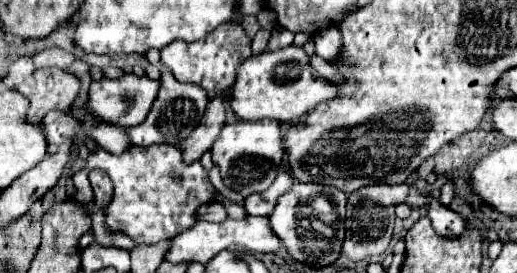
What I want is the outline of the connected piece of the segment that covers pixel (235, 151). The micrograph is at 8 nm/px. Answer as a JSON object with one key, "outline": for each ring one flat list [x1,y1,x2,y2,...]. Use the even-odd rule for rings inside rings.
{"outline":[[272,119,226,123,220,137,212,145,212,159,220,165,224,183,242,197,266,191,286,163,282,123]]}

